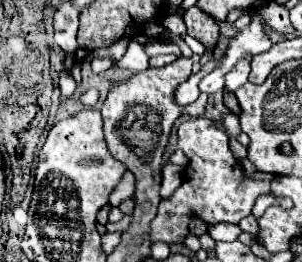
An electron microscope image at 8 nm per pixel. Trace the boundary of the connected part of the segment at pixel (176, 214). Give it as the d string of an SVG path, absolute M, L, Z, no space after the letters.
M195 117L181 123L179 149L189 159L185 167L185 179L169 199L161 199L159 213L151 221L151 243L183 243L193 217L199 217L207 225L239 223L243 217L251 215L255 199L269 191L269 181L253 183L243 175L243 167L239 167L239 161L229 151L229 137L207 117Z

